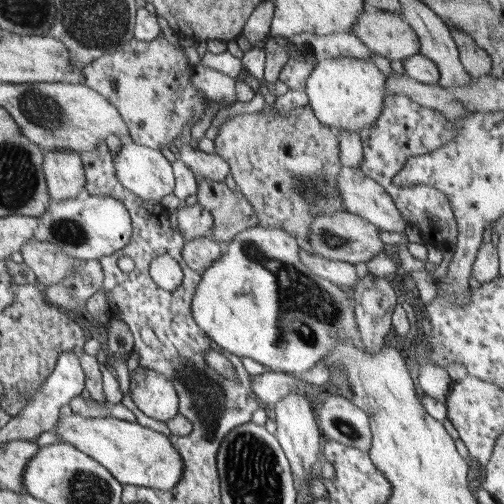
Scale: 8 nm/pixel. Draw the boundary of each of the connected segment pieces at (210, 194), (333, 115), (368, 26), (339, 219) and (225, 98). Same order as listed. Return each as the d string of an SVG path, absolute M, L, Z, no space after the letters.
M206 178L197 184L197 203L214 219L213 238L229 243L239 232L259 224L252 203L243 197L237 187L231 190L225 182Z
M322 59L314 64L314 70L306 79L305 92L309 105L317 119L337 130L360 132L370 128L381 115L384 103L387 76L372 61L366 59Z
M365 7L353 32L372 52L390 61L404 61L420 53L421 42L400 15Z
M338 210L334 214L316 214L311 224L309 243L314 253L321 257L355 264L368 262L375 256L384 253L384 242L380 238L380 228L365 218L347 210Z
M197 65L191 82L205 92L209 102L230 107L236 99L236 80L208 66Z

